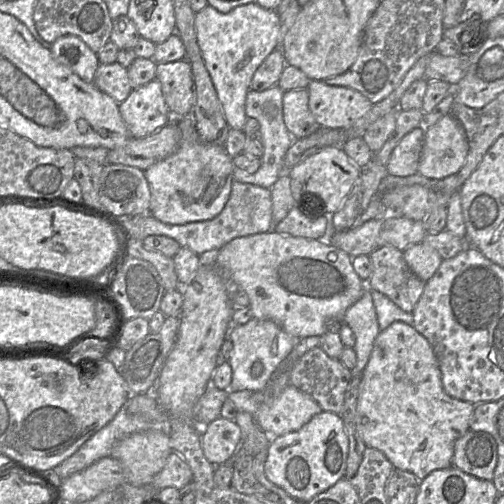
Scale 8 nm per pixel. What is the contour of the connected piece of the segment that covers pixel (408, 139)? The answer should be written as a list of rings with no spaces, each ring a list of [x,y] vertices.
[[[415,128],[401,139],[386,165],[389,175],[407,177],[418,173],[424,137],[425,132]]]

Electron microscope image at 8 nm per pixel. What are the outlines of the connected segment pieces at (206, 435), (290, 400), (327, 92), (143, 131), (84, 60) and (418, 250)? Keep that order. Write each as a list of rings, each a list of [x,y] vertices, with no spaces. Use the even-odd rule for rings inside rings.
[[[219,417],[201,428],[201,446],[214,466],[229,463],[241,444],[241,431],[235,420]]]
[[[288,385],[274,399],[265,399],[262,392],[249,390],[228,391],[227,398],[231,400],[238,412],[248,412],[260,428],[272,438],[295,432],[308,423],[315,415],[322,412],[320,406],[308,394]]]
[[[312,80],[308,87],[309,109],[321,128],[351,129],[373,104],[360,92]]]
[[[157,79],[133,89],[129,96],[119,103],[119,112],[131,137],[134,138],[149,136],[172,120],[171,112],[163,96],[161,83]]]
[[[65,35],[56,39],[49,50],[57,62],[69,68],[83,81],[94,81],[100,63],[97,53],[82,39],[74,35]]]
[[[424,243],[408,247],[403,251],[403,257],[410,270],[425,283],[433,277],[443,261],[434,248]]]

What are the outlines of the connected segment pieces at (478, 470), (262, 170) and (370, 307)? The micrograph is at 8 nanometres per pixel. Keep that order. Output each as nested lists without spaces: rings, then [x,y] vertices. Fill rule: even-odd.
[[[468,430],[454,444],[452,466],[481,480],[492,481],[497,465],[497,444],[486,432]]]
[[[278,85],[262,92],[248,91],[245,102],[245,113],[247,117],[256,119],[260,124],[258,138],[263,145],[263,155],[260,158],[261,166],[255,173],[248,173],[245,170],[234,168],[234,180],[270,189],[279,176],[284,173],[284,158],[294,139],[283,120],[283,95],[284,91]]]
[[[367,286],[361,298],[346,310],[343,320],[355,335],[353,350],[357,358],[356,365],[351,370],[352,378],[362,376],[372,352],[375,339],[381,331],[371,296],[371,290]]]

